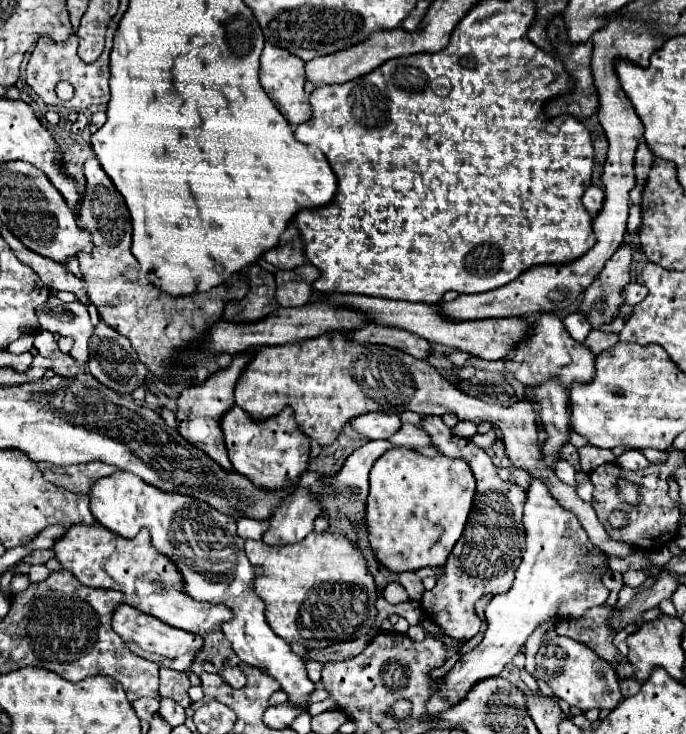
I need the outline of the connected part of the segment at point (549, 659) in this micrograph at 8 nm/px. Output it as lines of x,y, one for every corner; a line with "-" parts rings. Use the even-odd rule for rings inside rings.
557,636
553,640
543,642
539,646
535,662
537,662
537,678
545,680
551,686
551,690
569,706
577,706
583,712
591,708
613,710
623,698
619,692
615,670
605,660
601,660
593,650
585,648
583,644
571,638

